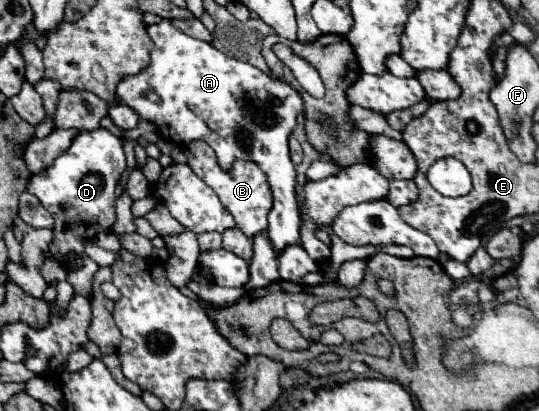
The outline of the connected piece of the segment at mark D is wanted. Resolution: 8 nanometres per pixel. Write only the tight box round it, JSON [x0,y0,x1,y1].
[27,127,125,271]

